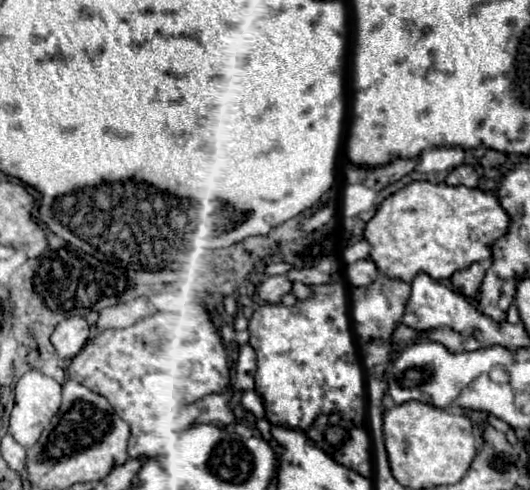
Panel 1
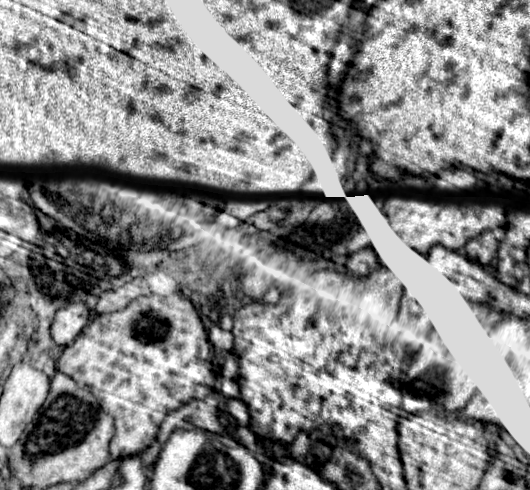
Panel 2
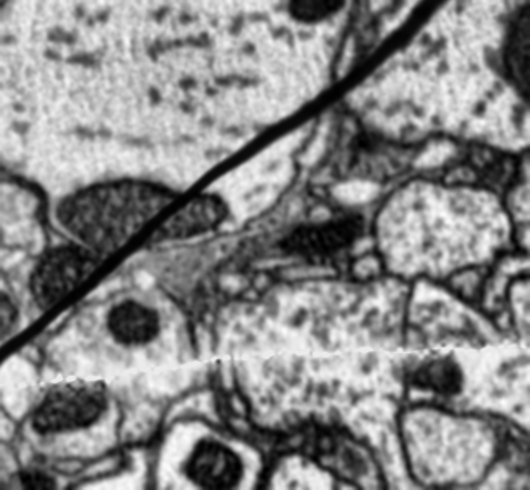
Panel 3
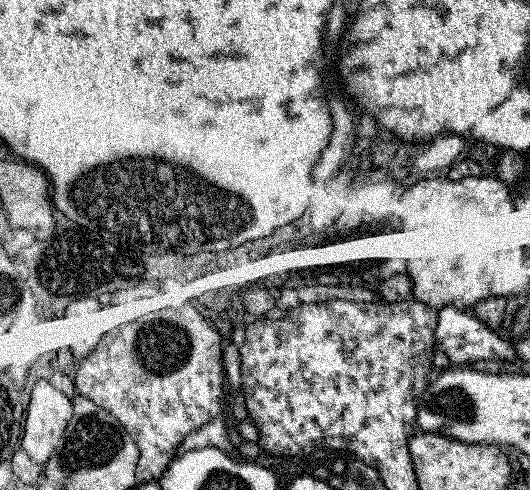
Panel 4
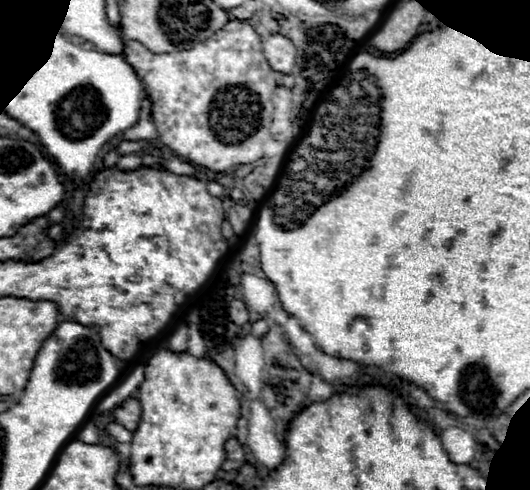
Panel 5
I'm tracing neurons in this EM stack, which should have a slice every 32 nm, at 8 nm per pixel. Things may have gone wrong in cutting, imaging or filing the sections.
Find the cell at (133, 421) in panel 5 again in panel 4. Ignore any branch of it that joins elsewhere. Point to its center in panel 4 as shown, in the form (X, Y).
(491, 312)

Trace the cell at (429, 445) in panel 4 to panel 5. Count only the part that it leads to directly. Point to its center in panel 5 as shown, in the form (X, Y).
(10, 330)

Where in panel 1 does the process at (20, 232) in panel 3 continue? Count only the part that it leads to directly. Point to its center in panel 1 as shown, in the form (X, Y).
(10, 206)

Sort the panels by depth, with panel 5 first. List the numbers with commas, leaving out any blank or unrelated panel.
5, 4, 3, 2, 1

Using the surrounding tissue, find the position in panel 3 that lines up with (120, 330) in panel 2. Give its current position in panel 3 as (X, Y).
(102, 323)

